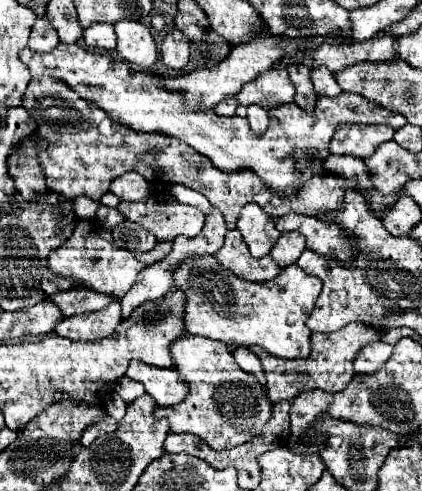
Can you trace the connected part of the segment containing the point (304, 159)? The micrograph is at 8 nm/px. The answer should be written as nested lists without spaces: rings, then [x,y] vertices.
[[[58,44],[48,54],[38,54],[24,48],[20,52],[20,60],[28,66],[32,78],[52,76],[64,80],[84,100],[96,102],[106,114],[110,114],[110,118],[126,122],[126,126],[132,126],[132,130],[178,138],[192,146],[198,154],[210,158],[210,162],[214,162],[214,166],[224,172],[254,170],[272,190],[284,196],[294,194],[298,186],[312,176],[326,176],[326,172],[322,170],[322,160],[330,154],[330,138],[336,126],[340,126],[342,122],[388,124],[394,130],[406,124],[406,118],[402,114],[386,110],[384,106],[378,106],[376,102],[370,102],[360,94],[342,92],[336,98],[318,98],[312,116],[308,116],[294,102],[270,110],[266,132],[256,136],[250,130],[246,118],[224,118],[214,110],[190,110],[182,102],[182,94],[172,92],[164,86],[164,76],[156,72],[136,72],[126,62],[114,60],[112,56],[90,54],[76,44]]]

